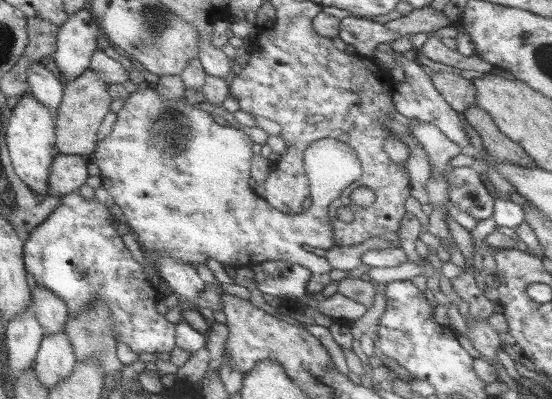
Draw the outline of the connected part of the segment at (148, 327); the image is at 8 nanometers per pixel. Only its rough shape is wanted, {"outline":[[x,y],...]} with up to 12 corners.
{"outline":[[78,190],[23,244],[30,288],[69,316],[102,301],[115,339],[171,352],[175,324],[111,223]]}

